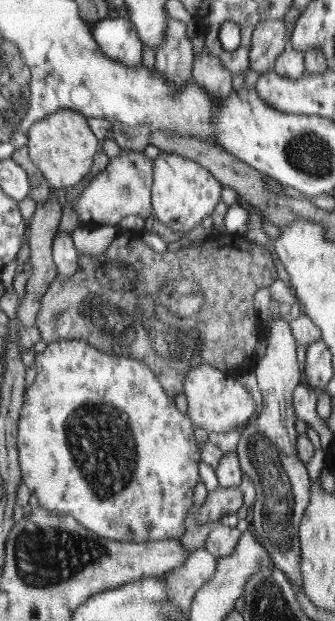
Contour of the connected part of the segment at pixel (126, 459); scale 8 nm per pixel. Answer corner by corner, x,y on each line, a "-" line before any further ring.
83,339
48,343
44,351
36,353
36,379
25,392
25,400
18,420
18,461
23,483
30,493
38,498
43,508
53,513
74,517
84,528
110,540
147,545
151,542
164,542
179,539
184,535
184,525
188,507
192,505
192,491
198,483
198,463
201,453
196,449
196,437
190,419
180,413
170,399
170,395
161,387
146,362
132,357
123,357
106,350
100,350

